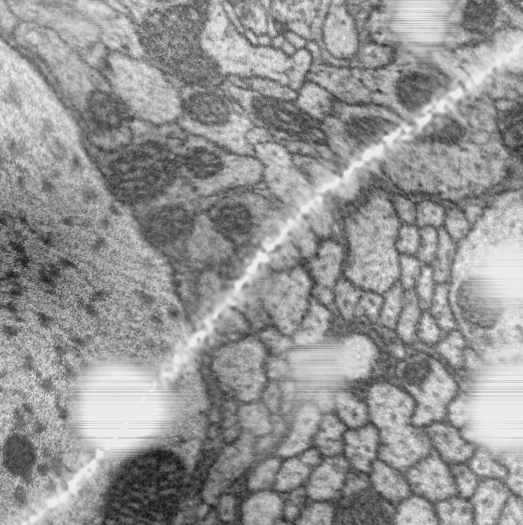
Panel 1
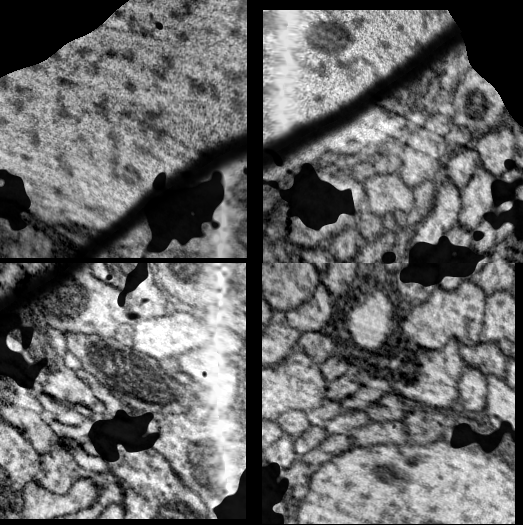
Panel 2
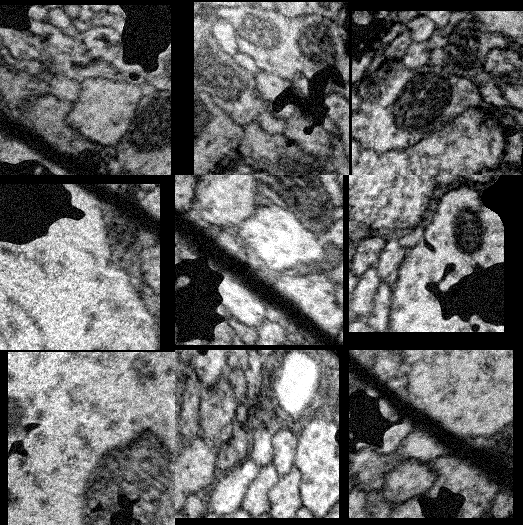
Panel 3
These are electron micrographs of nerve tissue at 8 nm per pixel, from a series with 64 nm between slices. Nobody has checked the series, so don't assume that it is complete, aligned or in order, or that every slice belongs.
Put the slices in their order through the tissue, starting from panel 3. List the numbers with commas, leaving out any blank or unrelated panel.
3, 2, 1

